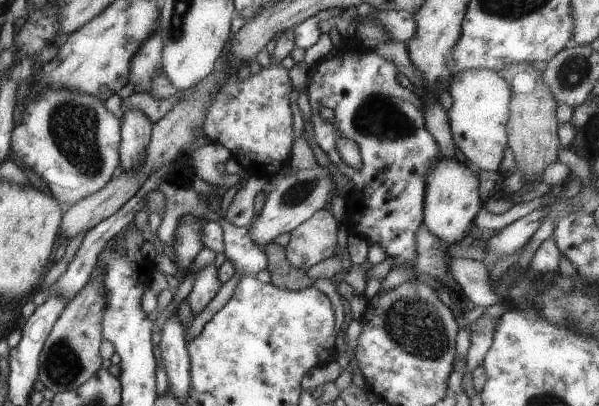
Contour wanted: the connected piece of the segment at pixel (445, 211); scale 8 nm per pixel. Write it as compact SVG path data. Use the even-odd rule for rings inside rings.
M439 159L428 172L423 201L422 224L437 239L448 243L458 243L469 234L473 221L482 209L475 174L456 159Z

